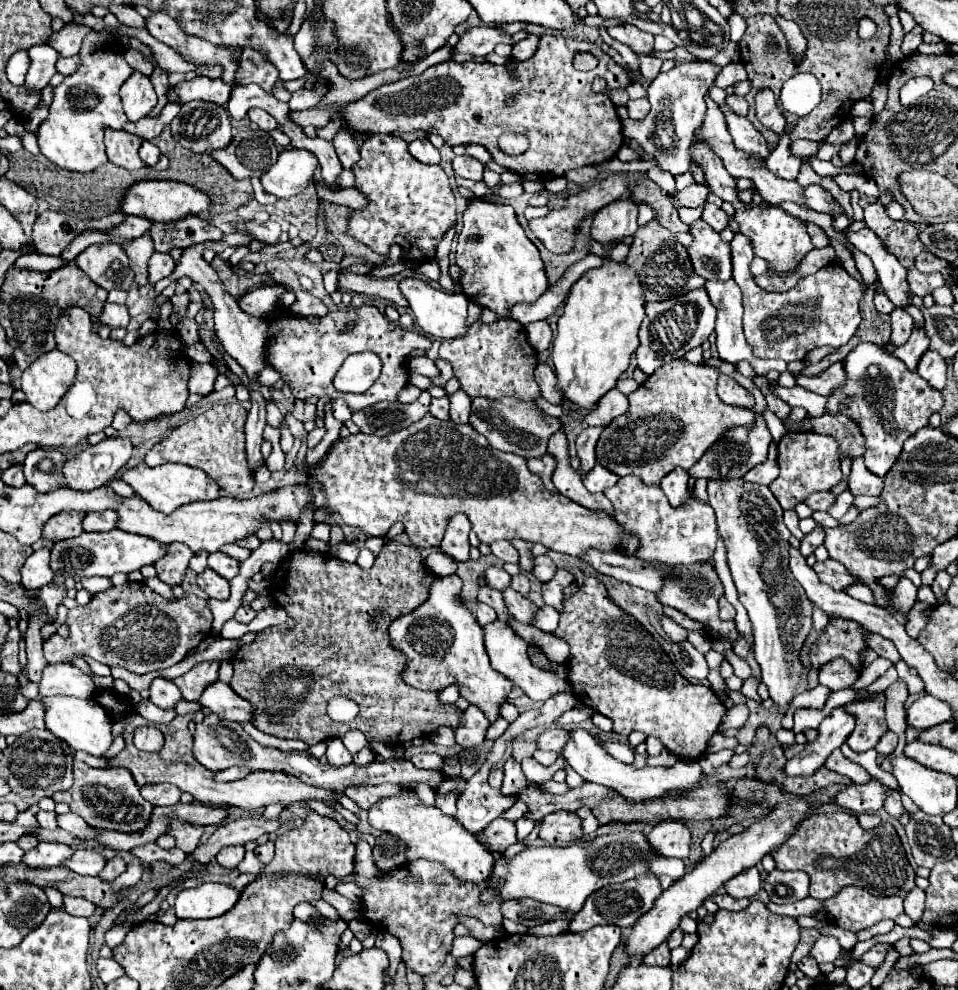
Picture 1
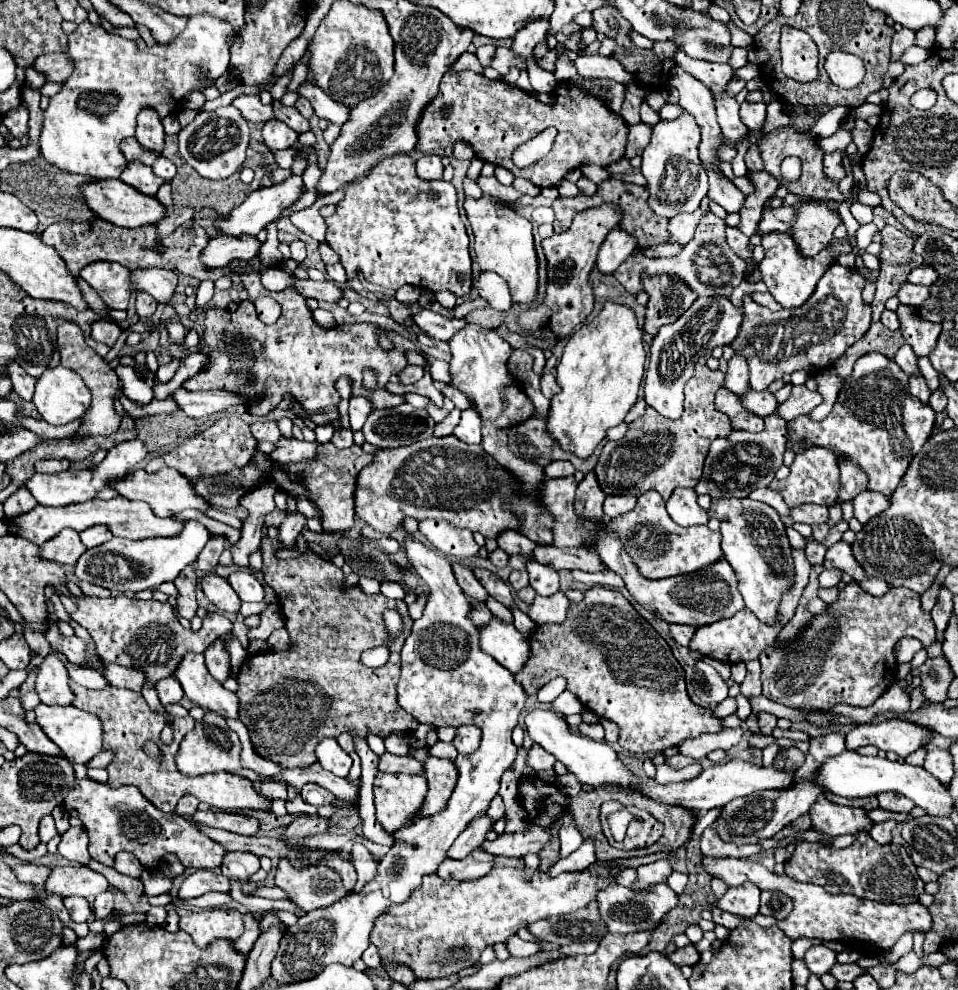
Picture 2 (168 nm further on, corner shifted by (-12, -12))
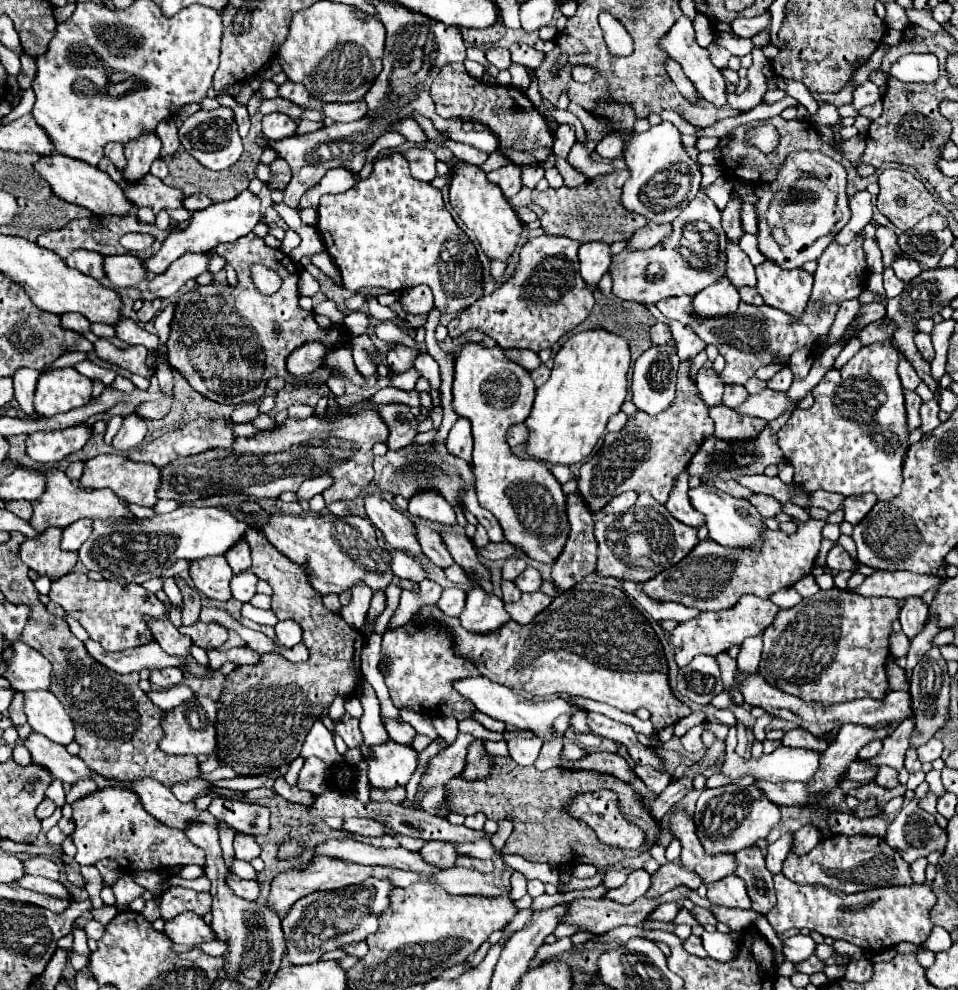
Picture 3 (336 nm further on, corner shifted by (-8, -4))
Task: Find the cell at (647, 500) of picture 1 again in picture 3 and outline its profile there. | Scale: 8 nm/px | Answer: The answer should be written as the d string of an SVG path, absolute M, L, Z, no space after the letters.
M648 492L638 494L636 504L626 512L626 524L624 514L604 514L598 516L594 534L598 540L598 574L638 584L678 564L700 542L698 528L678 522L664 504L658 504Z

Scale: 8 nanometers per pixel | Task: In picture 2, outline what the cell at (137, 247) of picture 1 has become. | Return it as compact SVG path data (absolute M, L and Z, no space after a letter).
M138 292L136 296L136 312L140 318L150 318L156 312L158 302L152 296L146 296L144 292Z

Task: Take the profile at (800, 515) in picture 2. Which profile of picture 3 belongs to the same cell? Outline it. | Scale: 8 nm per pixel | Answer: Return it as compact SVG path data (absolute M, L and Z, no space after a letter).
M754 494L754 496L750 496L748 500L758 508L758 512L760 512L764 518L778 516L778 514L784 512L784 510L782 510L782 508L784 508L782 502L774 500L772 496L766 496L766 494Z

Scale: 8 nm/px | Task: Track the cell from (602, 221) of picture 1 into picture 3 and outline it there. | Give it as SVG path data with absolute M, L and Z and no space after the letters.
M586 242L578 250L580 258L580 272L588 286L596 286L600 278L610 268L610 244L598 244L598 242Z

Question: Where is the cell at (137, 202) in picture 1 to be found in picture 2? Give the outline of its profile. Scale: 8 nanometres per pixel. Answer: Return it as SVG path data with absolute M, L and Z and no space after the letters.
M90 180L84 182L82 186L82 196L86 206L102 220L112 222L120 228L138 228L144 224L156 224L158 220L162 220L162 216L166 216L164 206L150 196L138 196L138 192L134 192L134 188L126 188L126 184L122 184L122 180Z

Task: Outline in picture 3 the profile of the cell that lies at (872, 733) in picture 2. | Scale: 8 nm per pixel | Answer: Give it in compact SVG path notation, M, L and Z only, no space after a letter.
M858 724L840 726L834 742L828 746L826 752L822 752L822 768L810 782L810 792L828 792L830 788L834 788L846 772L848 764L858 756L858 750L872 740L888 738L888 730L888 726L882 726L878 730L862 728Z

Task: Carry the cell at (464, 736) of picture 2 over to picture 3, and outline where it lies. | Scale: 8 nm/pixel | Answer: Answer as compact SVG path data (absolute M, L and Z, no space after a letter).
M436 716L432 718L432 724L436 728L436 732L448 742L452 744L458 736L458 720L456 718L446 718L446 716Z

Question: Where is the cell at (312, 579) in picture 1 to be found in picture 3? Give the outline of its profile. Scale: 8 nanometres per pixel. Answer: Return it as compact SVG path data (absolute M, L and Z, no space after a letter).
M248 528L246 540L252 550L250 570L274 590L272 612L278 620L290 618L302 626L302 642L310 648L310 658L298 664L288 662L278 652L268 652L260 656L260 662L238 666L226 676L218 706L218 758L240 776L264 774L270 768L288 766L296 760L310 724L322 720L334 698L352 698L364 678L360 668L362 634L322 604L322 596L306 580L306 568L282 556L282 552L266 542L266 536L258 528Z

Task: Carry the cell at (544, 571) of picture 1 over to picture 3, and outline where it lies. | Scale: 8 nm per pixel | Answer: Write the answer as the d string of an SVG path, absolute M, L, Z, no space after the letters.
M526 568L516 580L516 586L522 590L522 592L536 592L536 590L540 590L540 586L542 586L542 576L540 576L540 572L536 570L536 568Z

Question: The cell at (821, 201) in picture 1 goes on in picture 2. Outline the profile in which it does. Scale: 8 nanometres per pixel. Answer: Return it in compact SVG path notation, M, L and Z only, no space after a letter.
M780 206L780 208L764 208L762 218L758 224L758 234L770 234L770 232L788 232L794 220L794 208L792 206Z

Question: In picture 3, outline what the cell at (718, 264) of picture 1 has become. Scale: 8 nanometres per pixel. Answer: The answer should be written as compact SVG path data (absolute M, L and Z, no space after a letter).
M704 190L672 222L672 234L650 250L628 250L612 256L612 294L622 300L656 304L668 296L694 296L726 274L726 234L720 226L720 210Z

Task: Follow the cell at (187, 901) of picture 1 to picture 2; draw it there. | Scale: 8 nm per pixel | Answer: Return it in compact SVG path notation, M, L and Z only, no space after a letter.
M186 908L178 910L180 930L192 936L198 948L208 948L216 940L236 940L244 932L242 914L234 910L200 910L192 912Z

